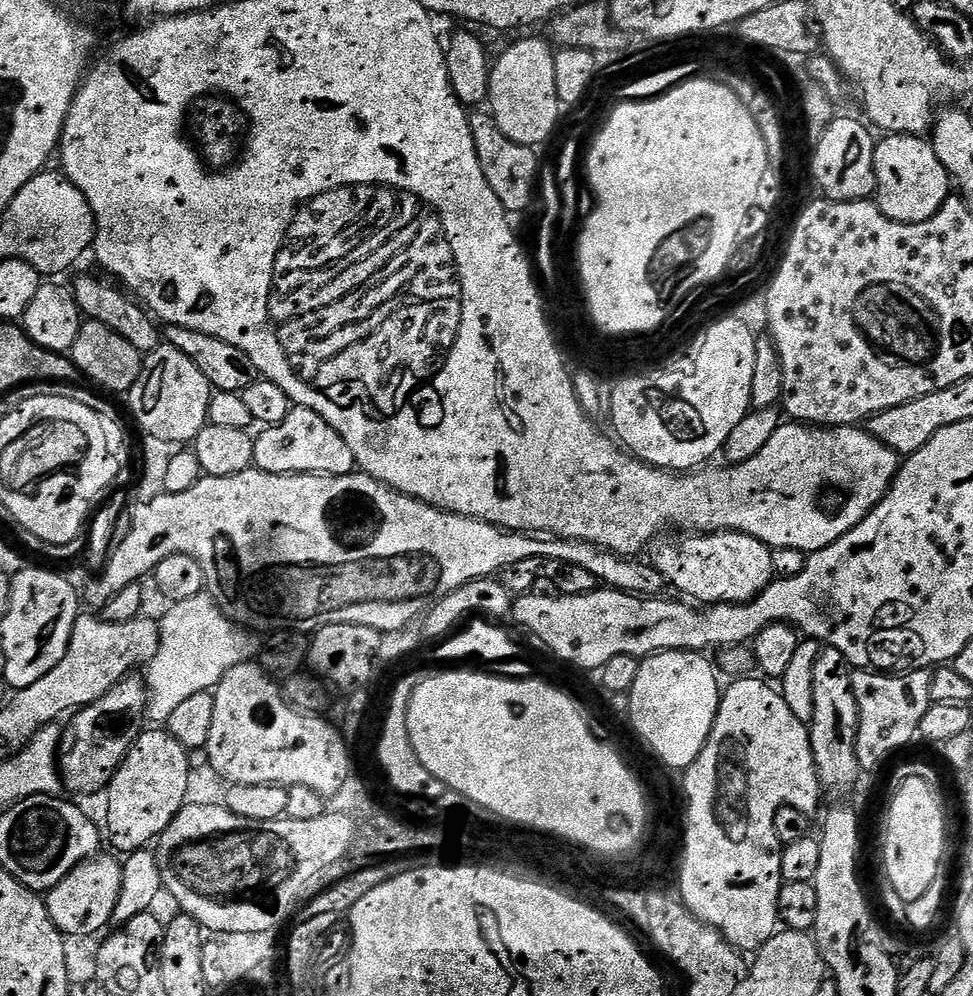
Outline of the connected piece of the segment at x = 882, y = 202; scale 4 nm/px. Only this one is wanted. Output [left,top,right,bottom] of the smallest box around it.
[874,134,954,224]

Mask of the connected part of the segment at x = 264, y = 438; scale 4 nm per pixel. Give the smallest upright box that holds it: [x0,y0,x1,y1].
[254,406,357,476]

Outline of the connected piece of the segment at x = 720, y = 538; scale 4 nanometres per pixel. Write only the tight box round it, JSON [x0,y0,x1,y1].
[650,532,774,606]

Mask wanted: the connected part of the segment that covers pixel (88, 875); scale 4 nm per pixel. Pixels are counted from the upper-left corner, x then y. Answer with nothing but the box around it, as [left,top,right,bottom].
[46,854,123,936]

